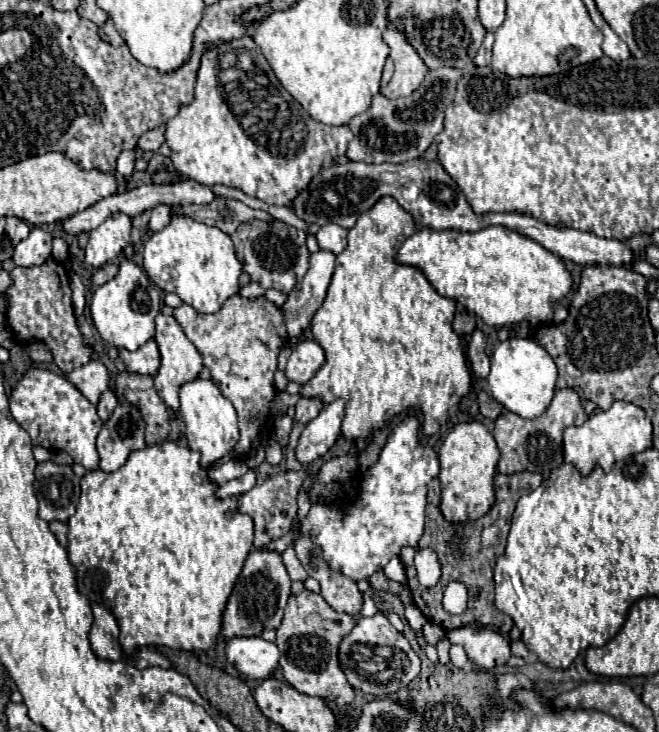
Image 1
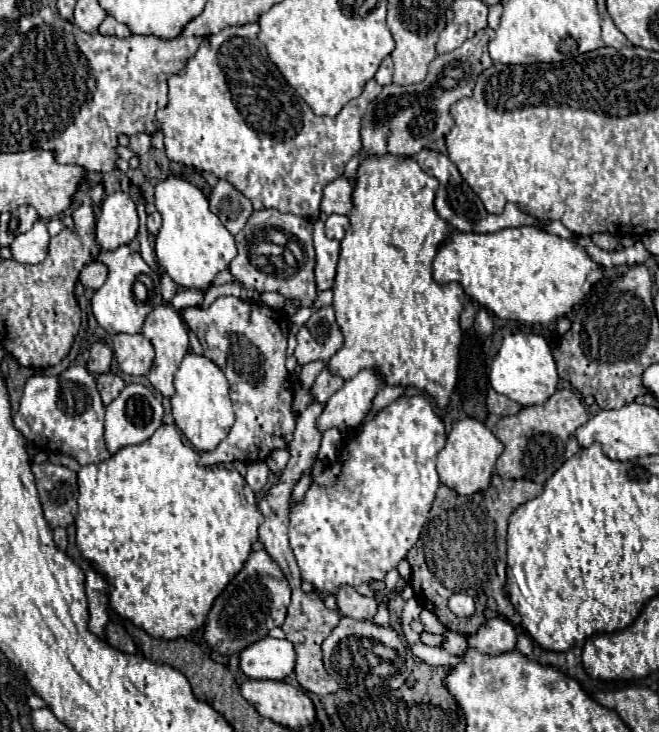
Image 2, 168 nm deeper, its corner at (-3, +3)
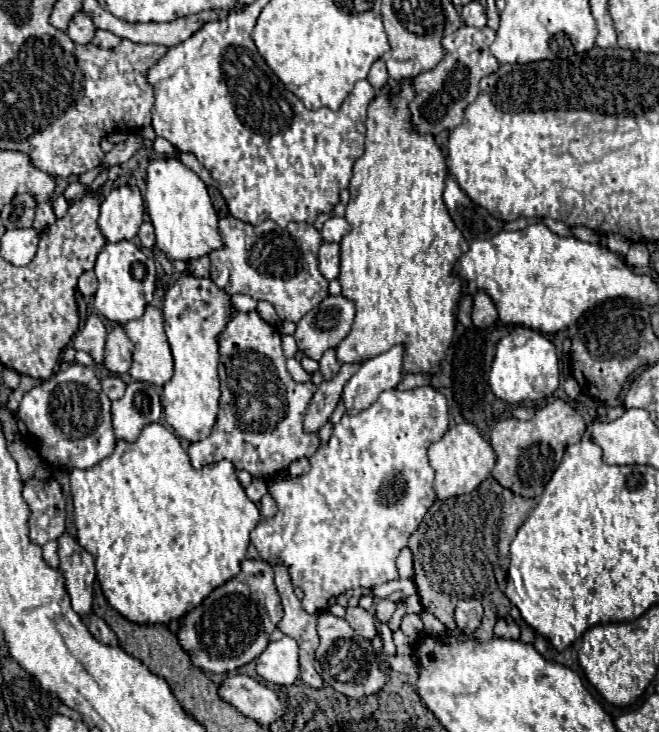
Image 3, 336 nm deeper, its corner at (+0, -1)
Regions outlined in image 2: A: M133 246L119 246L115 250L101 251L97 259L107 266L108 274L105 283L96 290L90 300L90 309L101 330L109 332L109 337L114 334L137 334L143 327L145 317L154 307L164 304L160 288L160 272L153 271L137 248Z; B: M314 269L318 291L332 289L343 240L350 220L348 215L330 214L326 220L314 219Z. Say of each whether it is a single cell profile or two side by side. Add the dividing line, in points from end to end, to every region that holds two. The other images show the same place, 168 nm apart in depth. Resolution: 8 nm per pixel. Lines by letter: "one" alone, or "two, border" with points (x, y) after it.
A: one
B: two, border (324, 220), (323, 228), (325, 233), (330, 238), (339, 241)

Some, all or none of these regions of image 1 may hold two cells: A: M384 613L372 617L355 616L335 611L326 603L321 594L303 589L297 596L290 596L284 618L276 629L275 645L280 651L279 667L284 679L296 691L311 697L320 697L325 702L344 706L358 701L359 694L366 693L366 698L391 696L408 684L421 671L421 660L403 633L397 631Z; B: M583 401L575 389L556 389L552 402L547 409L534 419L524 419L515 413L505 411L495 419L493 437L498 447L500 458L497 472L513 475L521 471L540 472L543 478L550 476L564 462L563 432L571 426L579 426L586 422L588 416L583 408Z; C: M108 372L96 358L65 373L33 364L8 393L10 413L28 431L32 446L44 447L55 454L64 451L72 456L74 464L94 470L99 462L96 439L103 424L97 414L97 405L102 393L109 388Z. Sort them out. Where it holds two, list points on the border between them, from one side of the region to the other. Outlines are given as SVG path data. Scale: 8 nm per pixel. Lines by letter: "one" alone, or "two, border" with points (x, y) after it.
A: two, border (357, 616), (355, 625), (339, 644), (338, 662), (347, 680), (359, 693)
B: one
C: two, border (64, 373), (63, 375), (96, 406)

